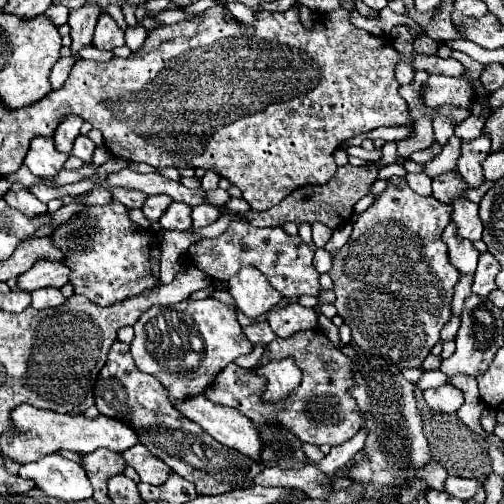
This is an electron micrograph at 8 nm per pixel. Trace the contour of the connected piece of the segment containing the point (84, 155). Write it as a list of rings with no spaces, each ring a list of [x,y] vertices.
[[[80,135],[76,141],[74,141],[74,149],[72,149],[72,155],[74,157],[80,157],[84,163],[90,163],[92,161],[92,155],[94,155],[94,143],[90,137],[84,137]]]

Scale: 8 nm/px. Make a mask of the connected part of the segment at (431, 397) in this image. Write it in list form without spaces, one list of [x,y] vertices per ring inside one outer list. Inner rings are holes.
[[[446,383],[446,385],[436,387],[436,389],[426,389],[424,391],[424,401],[434,411],[456,413],[462,407],[462,403],[464,403],[464,393],[458,387]]]

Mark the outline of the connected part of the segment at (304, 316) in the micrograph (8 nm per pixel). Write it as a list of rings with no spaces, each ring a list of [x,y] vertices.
[[[292,303],[284,309],[273,309],[267,321],[278,337],[290,337],[302,329],[316,329],[316,311]]]

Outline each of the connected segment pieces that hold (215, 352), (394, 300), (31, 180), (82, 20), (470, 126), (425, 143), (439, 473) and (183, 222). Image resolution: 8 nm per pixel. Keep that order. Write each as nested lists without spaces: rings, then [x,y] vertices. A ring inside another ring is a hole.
[[[214,297],[202,301],[186,299],[178,305],[154,305],[146,309],[134,323],[136,337],[130,343],[130,353],[136,367],[162,381],[172,399],[184,399],[202,393],[216,373],[232,363],[236,357],[252,351],[254,345],[246,341],[236,319],[236,307],[224,305]]]
[[[390,177],[374,205],[358,215],[348,245],[332,253],[330,277],[334,281],[334,305],[338,315],[352,329],[352,339],[362,351],[384,359],[398,369],[420,367],[430,349],[440,341],[440,329],[450,319],[450,301],[460,279],[458,271],[450,265],[446,245],[440,239],[442,229],[450,223],[450,215],[452,205],[418,195],[410,189],[406,177]]]
[[[20,167],[16,173],[10,173],[4,177],[8,183],[20,183],[24,187],[32,187],[32,185],[40,185],[40,183],[46,183],[48,179],[42,179],[42,177],[34,177],[26,167]]]
[[[82,5],[80,9],[70,9],[70,17],[68,17],[68,25],[72,27],[70,37],[72,37],[72,53],[74,57],[78,57],[78,51],[84,45],[92,43],[92,35],[94,35],[94,27],[96,21],[100,17],[102,9],[98,9],[98,5]]]
[[[471,115],[460,125],[455,127],[454,134],[462,139],[475,139],[482,132],[487,121],[485,117],[476,117]]]
[[[422,115],[414,121],[414,133],[398,141],[398,163],[402,163],[410,153],[430,147],[432,141],[432,117]]]
[[[430,461],[426,467],[422,467],[422,469],[418,471],[418,477],[420,477],[422,481],[426,481],[426,483],[430,485],[430,489],[444,493],[444,483],[446,483],[448,473],[446,473],[446,469],[442,469],[436,461]]]
[[[172,201],[170,209],[166,209],[166,213],[158,219],[158,223],[162,225],[162,229],[190,229],[192,219],[190,219],[190,207],[182,201]]]

